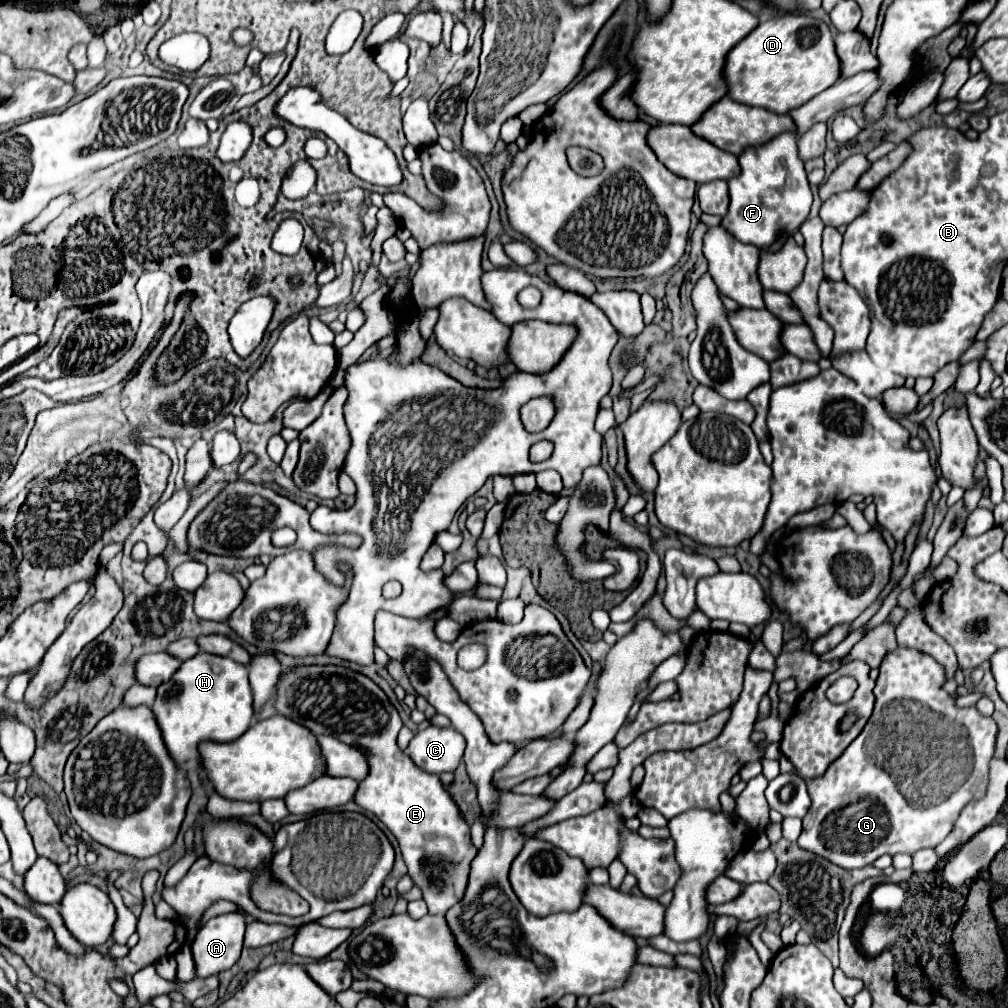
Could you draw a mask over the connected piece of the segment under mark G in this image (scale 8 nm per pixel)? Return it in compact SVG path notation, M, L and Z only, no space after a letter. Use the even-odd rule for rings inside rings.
M896 648L884 656L874 688L874 714L866 728L820 778L804 780L812 806L802 818L800 848L826 856L826 860L848 870L864 868L882 854L914 854L920 848L940 844L950 834L960 808L972 796L984 796L984 788L988 786L988 760L994 756L998 726L990 716L978 714L974 706L964 710L956 708L954 698L942 690L944 682L944 670L930 656L906 648Z

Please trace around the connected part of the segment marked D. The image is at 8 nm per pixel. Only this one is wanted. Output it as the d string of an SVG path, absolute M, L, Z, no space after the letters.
M794 14L760 22L728 52L722 70L732 100L776 114L788 114L788 110L806 104L812 96L836 84L838 74L840 62L830 28L822 20Z

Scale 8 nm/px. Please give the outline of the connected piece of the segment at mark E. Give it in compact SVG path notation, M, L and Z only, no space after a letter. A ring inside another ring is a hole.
M330 664L286 668L278 678L274 694L276 694L274 706L278 714L304 724L306 728L314 728L314 732L336 736L340 742L350 744L366 754L368 774L360 782L354 794L354 802L364 810L372 812L374 816L378 816L378 820L384 822L388 830L396 836L403 860L408 866L408 874L412 876L414 884L420 886L424 892L424 900L428 902L428 914L444 914L448 908L452 908L452 904L456 904L460 896L464 896L464 888L468 882L468 868L478 850L472 846L470 828L462 820L460 810L450 798L450 794L440 784L440 778L420 770L410 760L410 756L398 748L396 738L402 728L402 720L398 716L398 710L390 704L388 696L368 676Z

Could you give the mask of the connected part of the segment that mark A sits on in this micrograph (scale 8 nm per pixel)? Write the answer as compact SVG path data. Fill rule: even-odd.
M228 912L208 920L196 934L192 954L196 960L196 976L212 976L236 964L242 952L246 930L244 912Z

